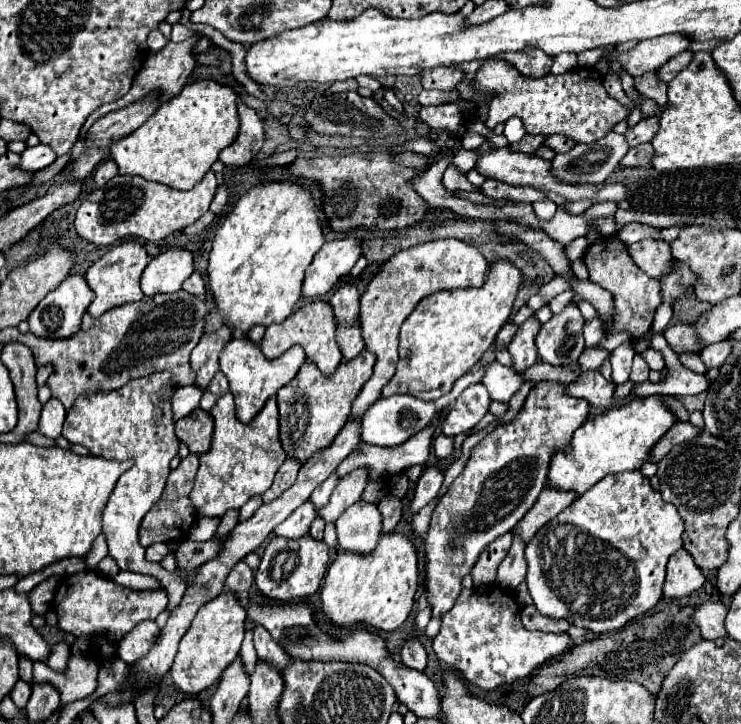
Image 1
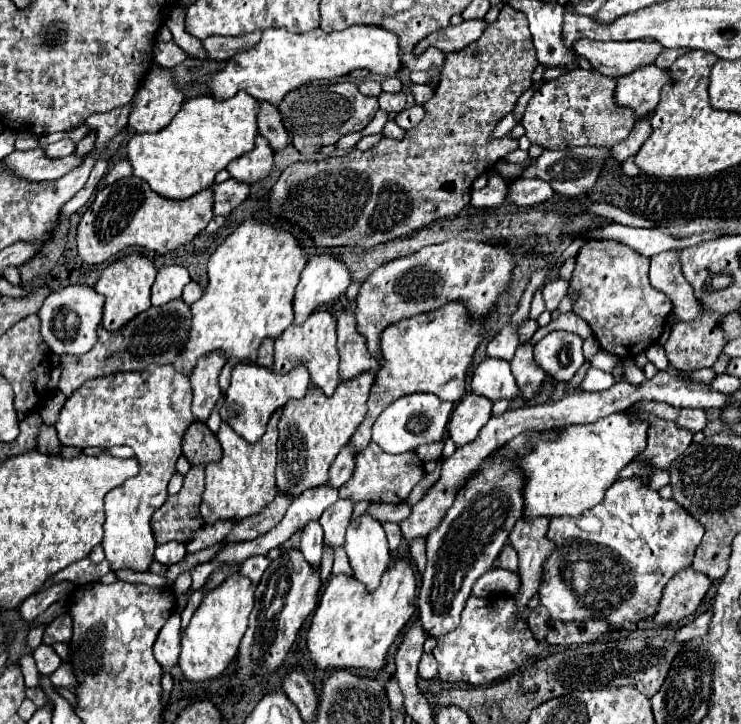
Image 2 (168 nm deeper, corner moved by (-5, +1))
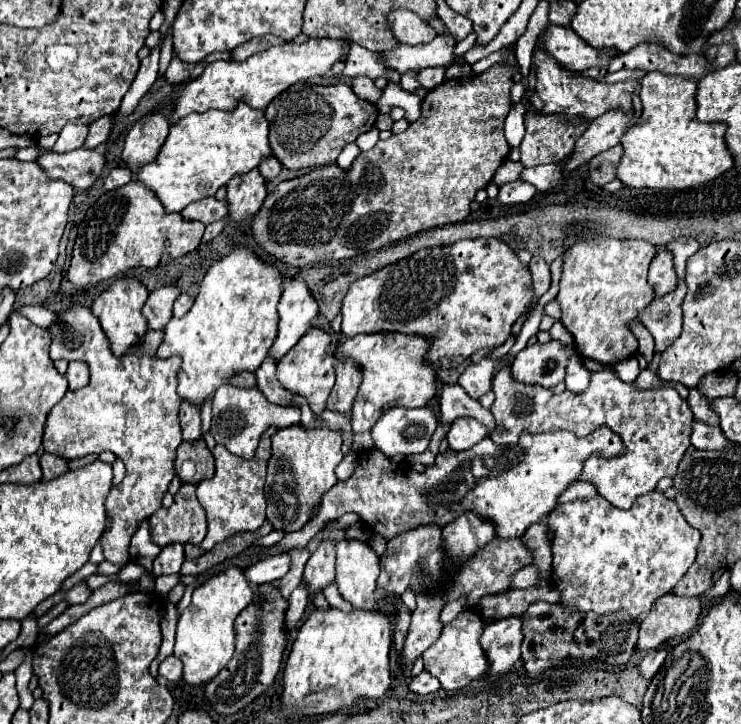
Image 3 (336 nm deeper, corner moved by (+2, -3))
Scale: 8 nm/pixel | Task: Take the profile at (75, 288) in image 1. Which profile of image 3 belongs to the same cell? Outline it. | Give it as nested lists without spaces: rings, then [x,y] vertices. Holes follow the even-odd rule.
[[[67,307],[57,315],[57,321],[47,327],[51,335],[51,359],[81,359],[89,363],[91,376],[87,386],[68,390],[63,399],[49,411],[43,447],[47,453],[65,459],[83,457],[89,453],[113,451],[125,461],[125,479],[113,487],[105,499],[109,529],[101,535],[105,559],[125,567],[131,561],[129,545],[137,527],[161,507],[163,493],[175,477],[175,451],[183,443],[177,395],[179,357],[149,359],[123,355],[115,357],[105,341],[99,319],[89,307]]]

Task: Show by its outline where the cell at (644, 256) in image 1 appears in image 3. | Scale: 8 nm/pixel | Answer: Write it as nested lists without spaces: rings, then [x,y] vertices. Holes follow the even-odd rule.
[[[659,249],[657,255],[651,261],[649,275],[647,275],[649,285],[653,287],[655,295],[665,295],[677,289],[677,275],[673,269],[673,255],[665,249]]]

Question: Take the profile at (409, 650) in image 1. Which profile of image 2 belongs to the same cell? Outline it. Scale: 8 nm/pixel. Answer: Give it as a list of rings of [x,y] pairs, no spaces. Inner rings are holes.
[[[424,653],[422,655],[420,667],[418,667],[418,675],[422,679],[436,679],[438,677],[438,665],[436,665],[436,659],[434,659],[432,653]]]

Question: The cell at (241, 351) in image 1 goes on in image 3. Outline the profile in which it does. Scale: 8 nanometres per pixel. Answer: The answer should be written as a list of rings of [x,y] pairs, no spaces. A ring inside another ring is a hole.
[[[221,385],[215,391],[213,397],[213,423],[211,423],[211,433],[217,443],[225,445],[233,455],[251,459],[261,435],[265,433],[267,427],[289,427],[297,425],[301,417],[301,411],[297,407],[289,405],[277,405],[267,401],[267,397],[257,389],[257,387],[235,387],[235,385]]]

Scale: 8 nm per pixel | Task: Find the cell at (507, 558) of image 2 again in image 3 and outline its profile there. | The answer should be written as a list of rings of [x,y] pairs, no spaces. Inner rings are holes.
[[[527,565],[511,575],[511,583],[513,583],[513,587],[525,589],[525,587],[533,587],[537,583],[537,577],[539,577],[537,569],[533,565]]]

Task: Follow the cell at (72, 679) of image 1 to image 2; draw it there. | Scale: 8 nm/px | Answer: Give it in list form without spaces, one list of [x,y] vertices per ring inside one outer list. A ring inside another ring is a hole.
[[[63,662],[62,665],[60,665],[60,669],[56,669],[50,677],[56,687],[66,687],[66,689],[70,689],[70,691],[76,689],[76,677],[74,677],[74,673],[72,673],[72,665],[68,662]]]

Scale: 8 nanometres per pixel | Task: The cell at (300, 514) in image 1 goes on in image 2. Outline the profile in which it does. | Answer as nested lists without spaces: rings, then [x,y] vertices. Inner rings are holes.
[[[310,521],[302,531],[300,551],[304,553],[306,561],[310,565],[316,565],[320,569],[320,557],[322,557],[322,527],[318,521]]]

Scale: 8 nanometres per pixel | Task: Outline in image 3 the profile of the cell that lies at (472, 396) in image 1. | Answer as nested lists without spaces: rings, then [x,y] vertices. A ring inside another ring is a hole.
[[[459,417],[451,423],[447,433],[449,447],[453,451],[467,451],[487,435],[487,429],[473,417]]]

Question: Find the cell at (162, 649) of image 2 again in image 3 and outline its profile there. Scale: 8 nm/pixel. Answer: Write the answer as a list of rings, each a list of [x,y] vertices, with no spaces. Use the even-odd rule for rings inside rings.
[[[175,655],[165,657],[159,665],[159,675],[171,683],[177,683],[181,679],[181,659]]]

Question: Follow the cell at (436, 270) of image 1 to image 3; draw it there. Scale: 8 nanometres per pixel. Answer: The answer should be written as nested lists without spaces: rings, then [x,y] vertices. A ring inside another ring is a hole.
[[[465,239],[465,241],[457,241],[453,245],[445,245],[445,247],[433,247],[433,249],[421,249],[417,253],[413,253],[407,259],[401,259],[393,265],[387,265],[367,277],[361,277],[357,281],[351,283],[345,299],[343,299],[343,325],[341,325],[341,333],[345,337],[355,337],[359,333],[379,333],[379,331],[401,331],[401,333],[421,333],[427,337],[433,337],[433,347],[429,351],[429,361],[435,363],[435,367],[443,367],[443,369],[451,369],[457,367],[465,357],[473,355],[475,351],[483,349],[483,347],[499,347],[505,343],[505,339],[511,335],[511,327],[517,321],[517,317],[527,311],[531,305],[535,303],[533,299],[533,283],[531,283],[531,273],[529,269],[517,259],[515,251],[501,239]]]

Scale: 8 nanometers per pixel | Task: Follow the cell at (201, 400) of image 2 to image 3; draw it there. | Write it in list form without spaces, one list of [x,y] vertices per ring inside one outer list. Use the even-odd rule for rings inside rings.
[[[191,401],[181,403],[181,427],[183,427],[183,441],[195,441],[201,437],[201,409],[199,405],[191,405]]]

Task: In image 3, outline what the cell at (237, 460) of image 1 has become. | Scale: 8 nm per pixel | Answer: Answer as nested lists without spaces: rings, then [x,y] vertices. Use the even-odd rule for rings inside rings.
[[[269,427],[255,451],[253,459],[241,459],[223,445],[215,445],[213,455],[215,455],[215,475],[211,479],[203,479],[201,485],[197,485],[197,497],[203,509],[207,511],[207,535],[201,541],[201,549],[211,549],[213,545],[225,541],[229,535],[237,531],[255,531],[263,525],[265,521],[265,495],[263,495],[263,485],[265,485],[265,471],[267,471],[267,459],[271,453],[271,435],[275,433],[275,427]]]

